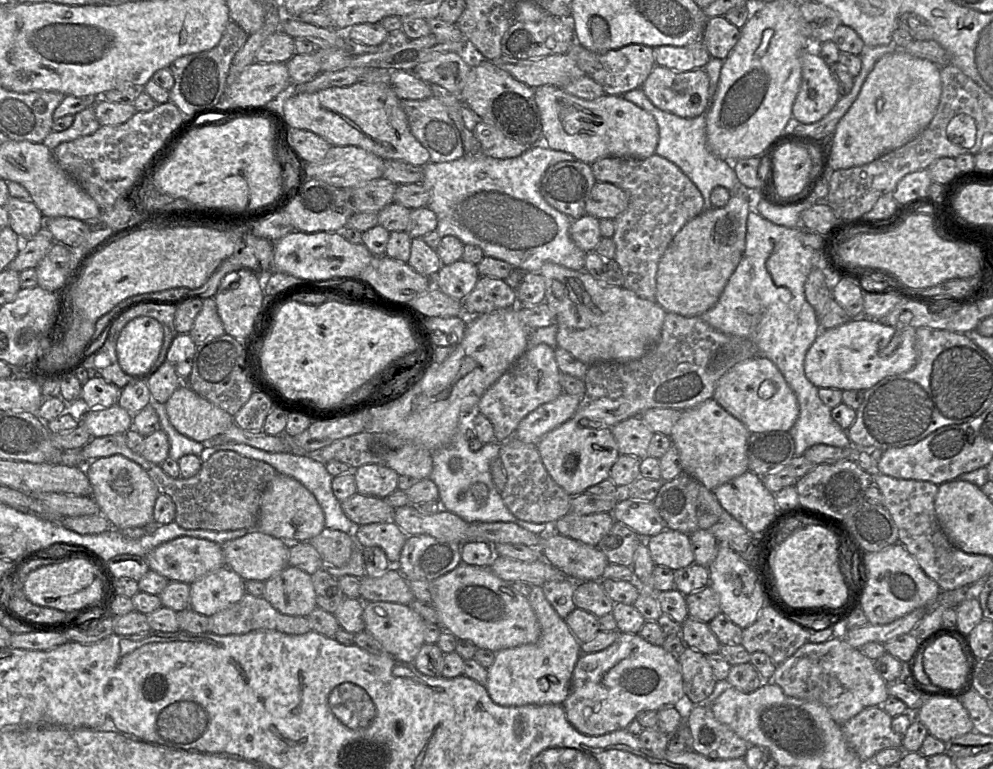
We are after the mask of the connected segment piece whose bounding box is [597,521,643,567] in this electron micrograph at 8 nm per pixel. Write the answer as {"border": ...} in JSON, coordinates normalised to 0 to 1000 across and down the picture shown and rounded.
{"border":[[[619,678],[601,711],[610,722],[613,732],[635,737],[638,719],[646,704],[648,700],[639,691]]]}

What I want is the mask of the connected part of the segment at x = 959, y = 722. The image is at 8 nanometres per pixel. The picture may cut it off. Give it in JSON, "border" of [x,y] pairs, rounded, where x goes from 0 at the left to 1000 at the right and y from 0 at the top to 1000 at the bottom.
{"border":[[[936,906],[923,926],[917,926],[920,935],[927,939],[935,949],[935,954],[955,966],[958,962],[968,958],[981,951],[980,940],[973,921],[967,909],[953,906]]]}

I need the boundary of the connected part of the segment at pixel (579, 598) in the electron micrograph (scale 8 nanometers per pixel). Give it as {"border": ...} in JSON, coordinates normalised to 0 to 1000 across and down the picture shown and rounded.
{"border":[[[605,756],[581,757],[577,782],[581,791],[595,796],[602,804],[615,797],[620,785],[610,771]]]}

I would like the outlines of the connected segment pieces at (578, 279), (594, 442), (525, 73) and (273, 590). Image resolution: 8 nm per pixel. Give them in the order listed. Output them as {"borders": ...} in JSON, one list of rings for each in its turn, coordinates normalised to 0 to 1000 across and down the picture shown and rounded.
{"borders":[[[[550,341],[543,352],[549,364],[549,393],[559,407],[561,451],[574,458],[591,475],[609,469],[633,469],[647,464],[664,441],[671,404],[661,393],[642,385],[628,373],[612,372],[593,354]]],[[[573,545],[549,564],[541,577],[545,598],[556,623],[575,645],[614,622],[614,611],[624,589],[615,557],[596,557]]],[[[506,70],[494,81],[536,114],[551,109],[567,113],[589,98],[580,81],[570,70],[536,77],[521,77]]],[[[292,735],[267,757],[265,778],[293,801],[309,802],[319,789],[313,748]]]]}

